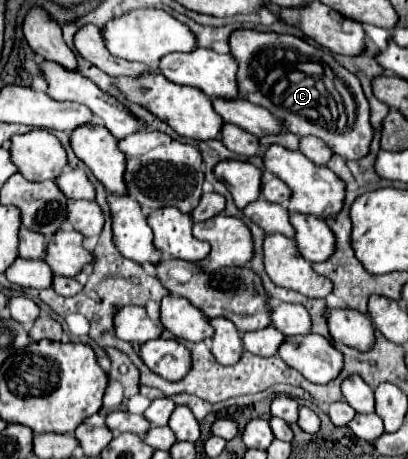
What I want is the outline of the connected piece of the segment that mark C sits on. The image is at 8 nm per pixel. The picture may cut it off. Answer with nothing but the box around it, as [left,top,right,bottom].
[229,30,375,160]

